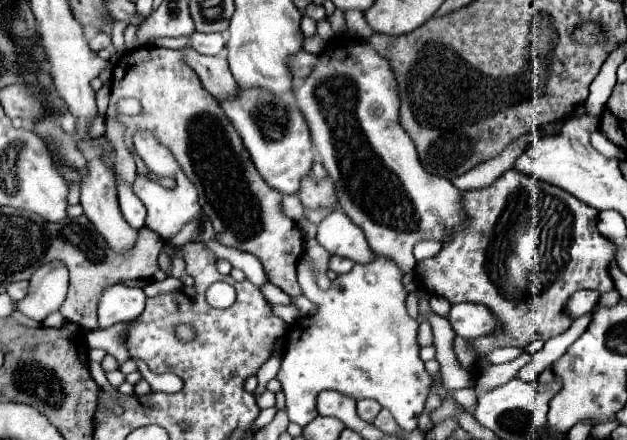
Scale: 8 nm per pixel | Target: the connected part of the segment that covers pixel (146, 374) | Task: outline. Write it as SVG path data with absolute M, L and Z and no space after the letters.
M135 358L131 359L133 359L136 362L138 366L138 371L141 373L142 377L150 384L150 387L153 391L176 393L182 389L182 379L176 376L175 374L154 374L148 368L148 365L144 361Z

